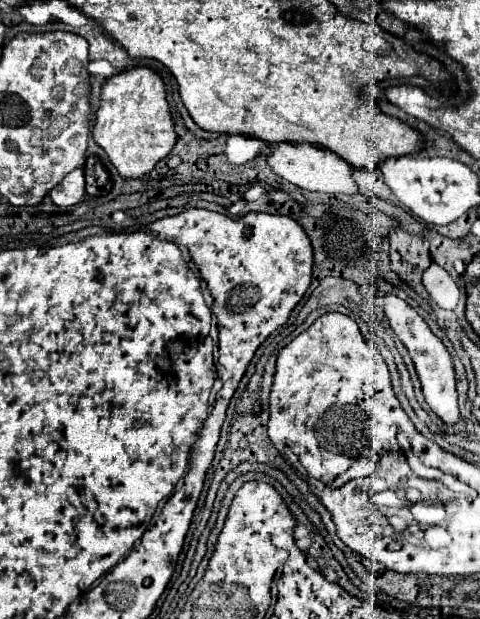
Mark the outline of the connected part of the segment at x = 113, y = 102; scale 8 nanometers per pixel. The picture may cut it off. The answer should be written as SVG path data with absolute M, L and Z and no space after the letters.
M134 67L108 77L100 89L100 107L96 111L92 139L106 151L124 179L150 173L172 151L178 139L162 79L148 67Z

